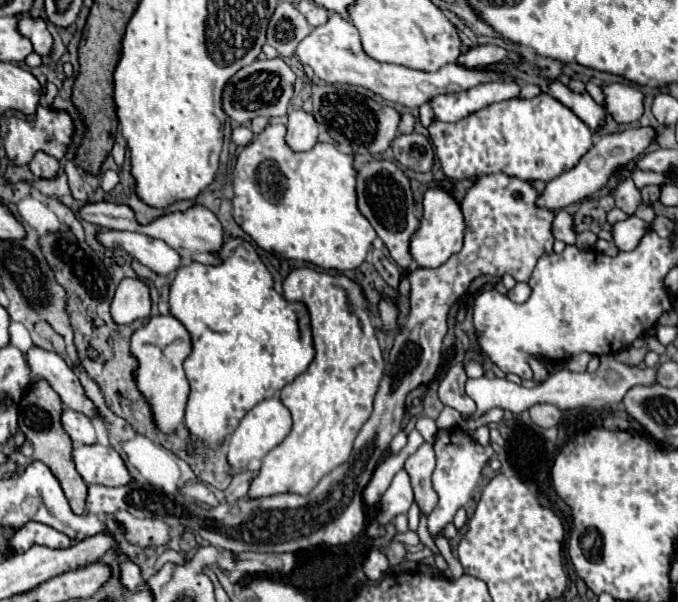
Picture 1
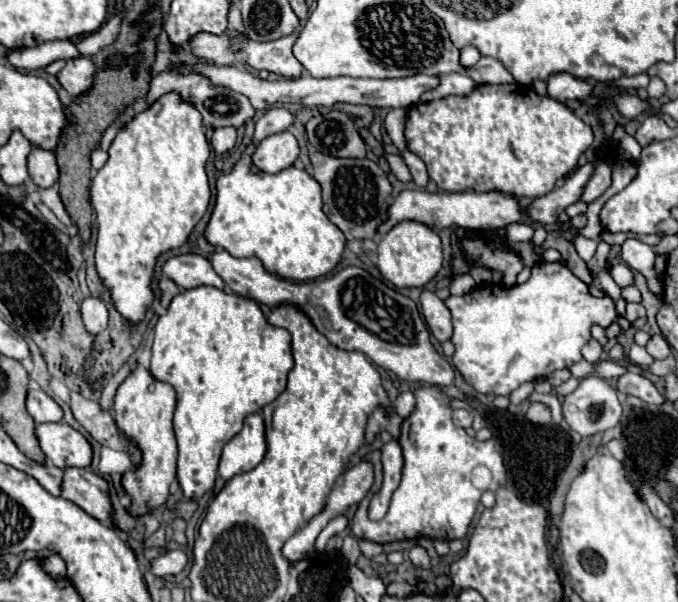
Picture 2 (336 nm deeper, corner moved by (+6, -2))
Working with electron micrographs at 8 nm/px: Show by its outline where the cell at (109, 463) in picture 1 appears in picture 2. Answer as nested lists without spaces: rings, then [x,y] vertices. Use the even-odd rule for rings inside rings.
[[[66,422],[36,424],[36,436],[48,462],[58,468],[90,468],[92,446],[90,442],[70,428]]]

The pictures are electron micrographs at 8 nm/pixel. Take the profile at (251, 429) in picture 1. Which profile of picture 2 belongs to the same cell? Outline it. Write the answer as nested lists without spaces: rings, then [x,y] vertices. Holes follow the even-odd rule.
[[[258,412],[248,414],[242,430],[230,442],[226,442],[222,450],[218,474],[224,480],[230,480],[232,476],[248,472],[254,466],[258,466],[264,454],[266,454],[264,420]]]

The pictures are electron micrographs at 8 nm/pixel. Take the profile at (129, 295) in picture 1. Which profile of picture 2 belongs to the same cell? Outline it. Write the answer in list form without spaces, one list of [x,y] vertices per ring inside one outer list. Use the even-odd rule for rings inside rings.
[[[86,298],[82,302],[82,320],[90,334],[100,334],[108,326],[108,308],[100,298]]]

